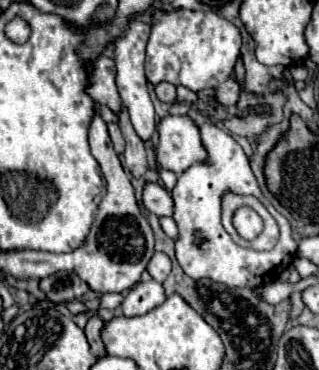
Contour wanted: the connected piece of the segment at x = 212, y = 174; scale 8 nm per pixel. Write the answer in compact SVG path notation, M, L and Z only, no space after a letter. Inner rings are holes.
M206 122L204 126L200 126L202 130L202 142L208 150L208 156L210 156L210 166L208 164L196 164L192 168L188 168L184 174L178 176L178 184L174 186L172 190L172 198L174 198L174 220L178 224L178 230L180 230L180 238L176 240L176 252L178 252L178 260L180 260L180 266L184 266L184 272L188 276L194 276L194 278L210 278L214 282L224 282L226 286L232 286L232 288L256 288L256 286L266 286L274 280L280 278L280 274L290 266L290 262L294 260L296 256L296 240L292 238L292 228L290 228L290 222L270 204L270 200L262 194L258 182L256 182L256 176L252 174L252 168L250 168L250 160L248 156L244 154L242 146L226 132L222 130L220 126L216 124L210 124ZM224 190L232 190L236 194L252 194L252 196L258 196L260 202L264 202L264 206L274 214L274 218L280 218L280 240L278 244L268 250L268 252L258 252L258 250L248 250L248 248L242 248L242 246L236 246L230 236L226 234L226 230L222 228L220 224L220 194Z

